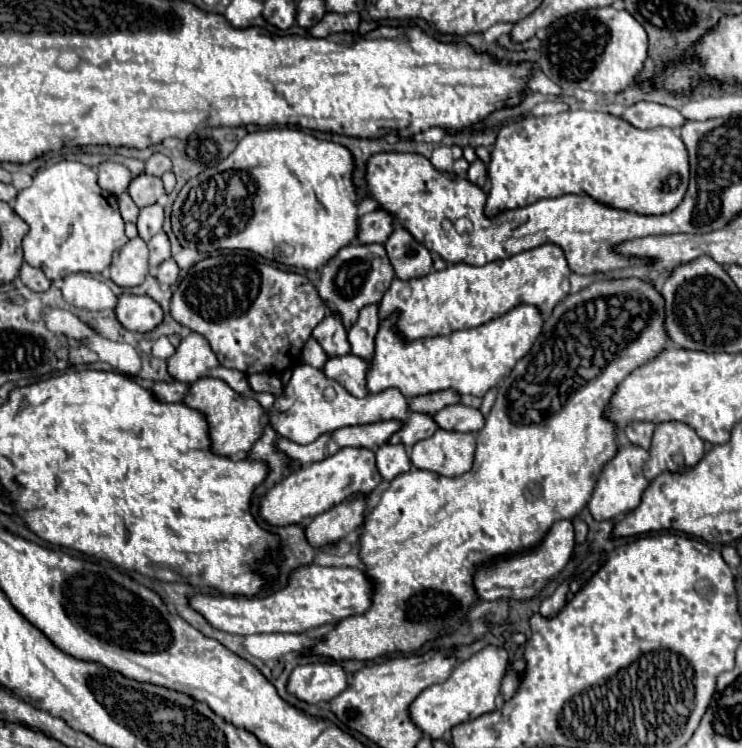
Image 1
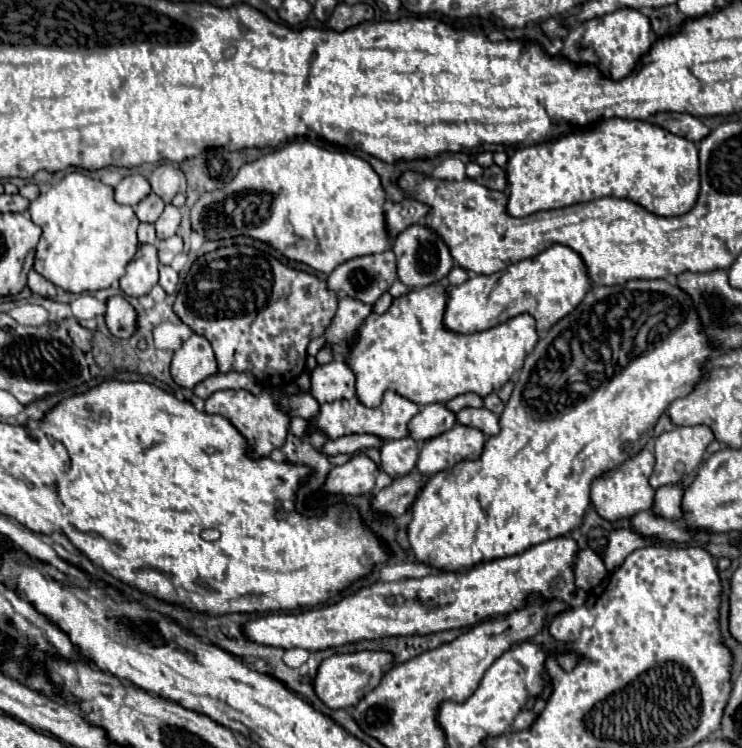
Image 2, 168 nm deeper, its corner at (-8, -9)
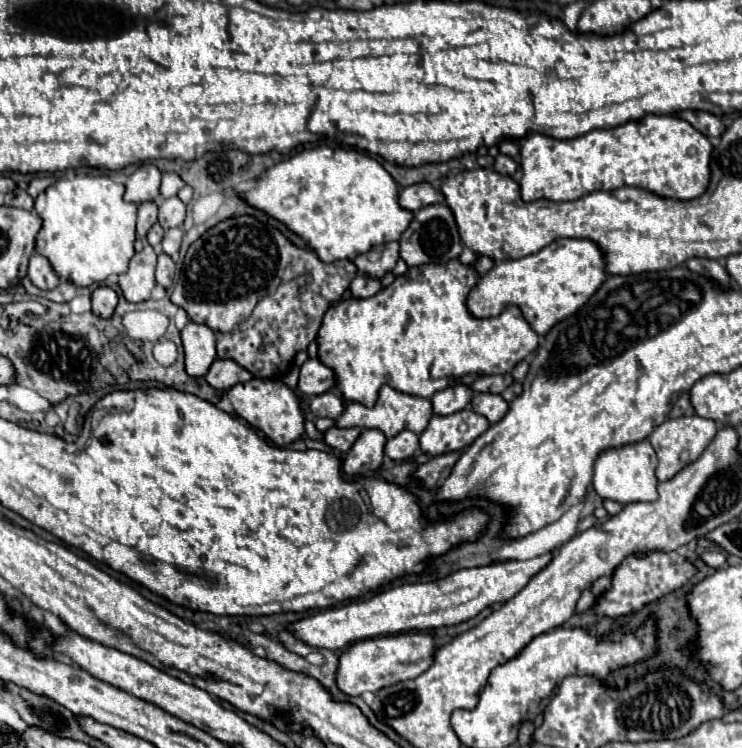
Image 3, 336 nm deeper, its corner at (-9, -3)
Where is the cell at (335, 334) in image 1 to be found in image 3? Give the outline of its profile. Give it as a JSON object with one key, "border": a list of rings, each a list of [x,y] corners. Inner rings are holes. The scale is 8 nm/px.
{"border":[[[357,273],[357,277],[351,281],[351,293],[357,299],[373,297],[381,289],[381,281],[375,277],[369,277],[365,273]]]}

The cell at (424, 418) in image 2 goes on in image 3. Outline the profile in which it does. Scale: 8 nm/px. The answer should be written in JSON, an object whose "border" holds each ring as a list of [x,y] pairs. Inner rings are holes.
{"border":[[[457,383],[451,385],[449,389],[443,389],[441,393],[435,393],[431,403],[433,403],[433,411],[437,415],[451,415],[455,411],[461,411],[469,405],[473,397],[473,389],[469,389],[469,385]]]}

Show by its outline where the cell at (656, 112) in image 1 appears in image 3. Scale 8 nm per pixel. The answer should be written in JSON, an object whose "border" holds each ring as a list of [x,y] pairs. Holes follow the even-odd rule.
{"border":[[[681,111],[679,117],[689,121],[697,131],[707,135],[709,139],[717,139],[717,137],[721,137],[721,133],[725,133],[723,121],[719,117],[715,117],[715,115],[711,115],[711,113],[705,113],[705,111]]]}

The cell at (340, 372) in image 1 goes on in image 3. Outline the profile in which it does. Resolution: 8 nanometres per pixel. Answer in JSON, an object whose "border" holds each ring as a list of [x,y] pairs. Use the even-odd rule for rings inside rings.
{"border":[[[307,359],[301,365],[297,389],[303,395],[315,397],[321,393],[327,393],[331,387],[335,387],[335,375],[329,367],[325,367],[319,359]]]}

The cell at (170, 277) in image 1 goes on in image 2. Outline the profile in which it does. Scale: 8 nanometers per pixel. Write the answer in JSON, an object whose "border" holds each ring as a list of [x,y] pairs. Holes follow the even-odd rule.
{"border":[[[160,267],[160,281],[158,281],[160,285],[162,285],[162,289],[166,291],[166,293],[174,293],[174,289],[176,289],[176,285],[178,285],[178,273],[172,269],[172,267]]]}

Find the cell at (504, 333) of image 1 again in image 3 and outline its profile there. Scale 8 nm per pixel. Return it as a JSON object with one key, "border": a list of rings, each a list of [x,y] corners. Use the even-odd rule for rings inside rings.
{"border":[[[453,259],[441,265],[409,267],[405,275],[395,277],[389,287],[381,289],[373,297],[349,297],[329,305],[325,317],[321,319],[321,329],[317,331],[317,347],[319,361],[337,373],[335,387],[339,389],[341,397],[345,401],[357,401],[365,407],[373,407],[379,387],[387,383],[401,393],[431,399],[435,391],[441,391],[457,381],[465,383],[477,375],[509,373],[537,347],[539,335],[529,327],[517,307],[503,309],[497,317],[473,317],[465,305],[465,297],[469,295],[469,287],[477,285],[477,281],[479,273],[473,269],[473,265]]]}

